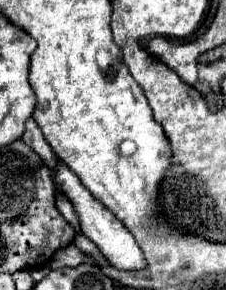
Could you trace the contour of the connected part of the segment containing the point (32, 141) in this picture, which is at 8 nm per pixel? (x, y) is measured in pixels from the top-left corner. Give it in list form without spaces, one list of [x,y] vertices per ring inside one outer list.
[[[29,119],[27,121],[27,129],[25,129],[25,133],[23,133],[23,137],[21,137],[45,163],[47,163],[47,167],[53,167],[55,165],[55,153],[51,151],[51,147],[49,147],[49,143],[43,139],[43,133],[41,133],[41,129],[37,127],[37,123],[33,121],[33,119]]]

